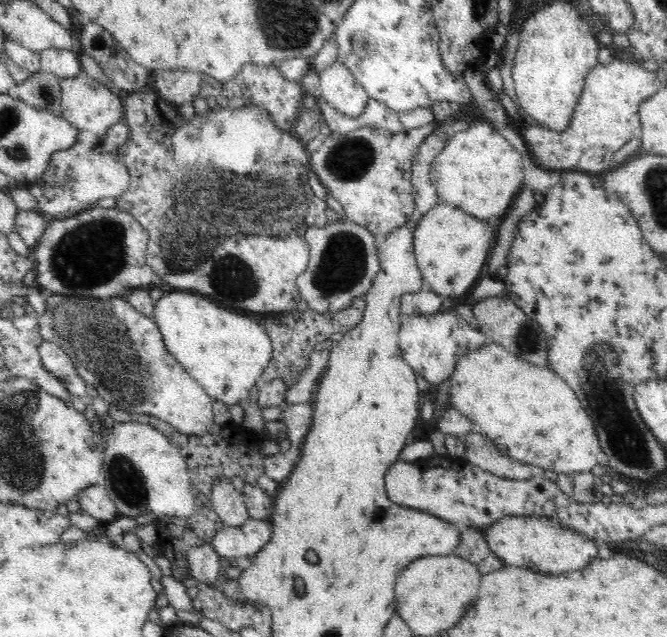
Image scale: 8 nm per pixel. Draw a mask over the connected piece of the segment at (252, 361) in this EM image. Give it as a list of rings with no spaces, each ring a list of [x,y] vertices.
[[[158,294],[150,321],[156,323],[171,356],[196,378],[206,394],[231,408],[238,407],[240,401],[250,396],[252,386],[262,382],[263,371],[273,356],[272,341],[262,324],[246,314],[230,312],[200,294]]]

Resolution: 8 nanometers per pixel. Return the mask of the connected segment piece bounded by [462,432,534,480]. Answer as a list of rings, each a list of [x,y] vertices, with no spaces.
[[[470,432],[462,437],[465,437],[464,461],[505,479],[528,480],[534,477],[531,464],[510,460],[500,449],[494,448],[489,440],[486,444],[482,434]]]

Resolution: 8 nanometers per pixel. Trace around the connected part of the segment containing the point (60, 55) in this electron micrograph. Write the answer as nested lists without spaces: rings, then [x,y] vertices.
[[[48,48],[48,50],[40,50],[38,53],[41,60],[41,68],[43,71],[50,72],[56,77],[77,78],[82,74],[80,70],[79,52],[74,50],[58,50],[56,48]]]

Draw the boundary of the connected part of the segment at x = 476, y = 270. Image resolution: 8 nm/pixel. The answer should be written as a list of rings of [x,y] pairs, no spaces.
[[[439,202],[432,208],[416,225],[414,231],[413,251],[418,265],[418,270],[422,273],[422,280],[425,289],[434,291],[444,297],[464,298],[475,283],[483,277],[487,256],[491,246],[495,241],[494,232],[490,224],[474,219],[460,208],[456,208],[450,203]]]

